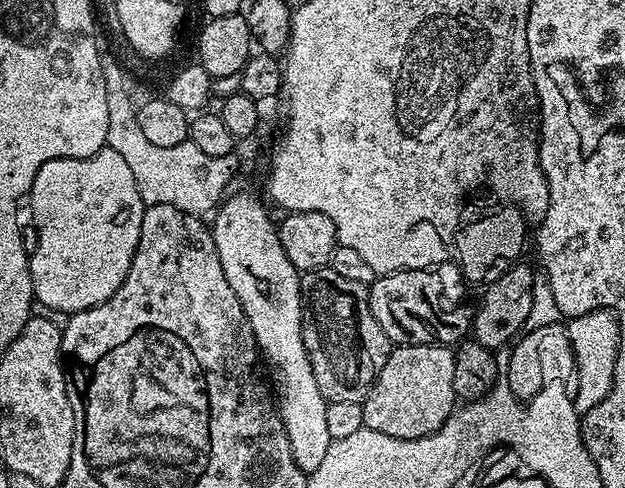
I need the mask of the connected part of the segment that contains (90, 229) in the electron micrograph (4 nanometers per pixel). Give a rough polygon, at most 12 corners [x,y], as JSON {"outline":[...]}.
{"outline":[[122,154],[34,174],[32,294],[81,312],[122,286],[144,199]]}

